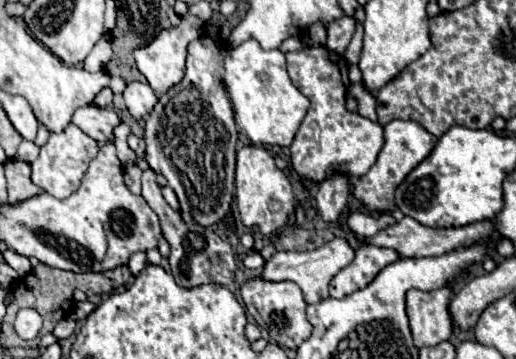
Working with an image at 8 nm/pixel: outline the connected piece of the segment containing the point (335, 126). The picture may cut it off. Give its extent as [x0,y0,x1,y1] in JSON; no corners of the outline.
[286,46,384,182]

